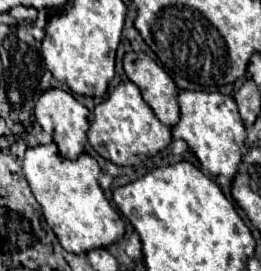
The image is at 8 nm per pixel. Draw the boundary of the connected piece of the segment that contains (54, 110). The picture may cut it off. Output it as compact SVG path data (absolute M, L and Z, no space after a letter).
M47 89L35 103L35 121L42 127L52 125L52 138L59 153L75 161L87 145L89 109L63 89Z

